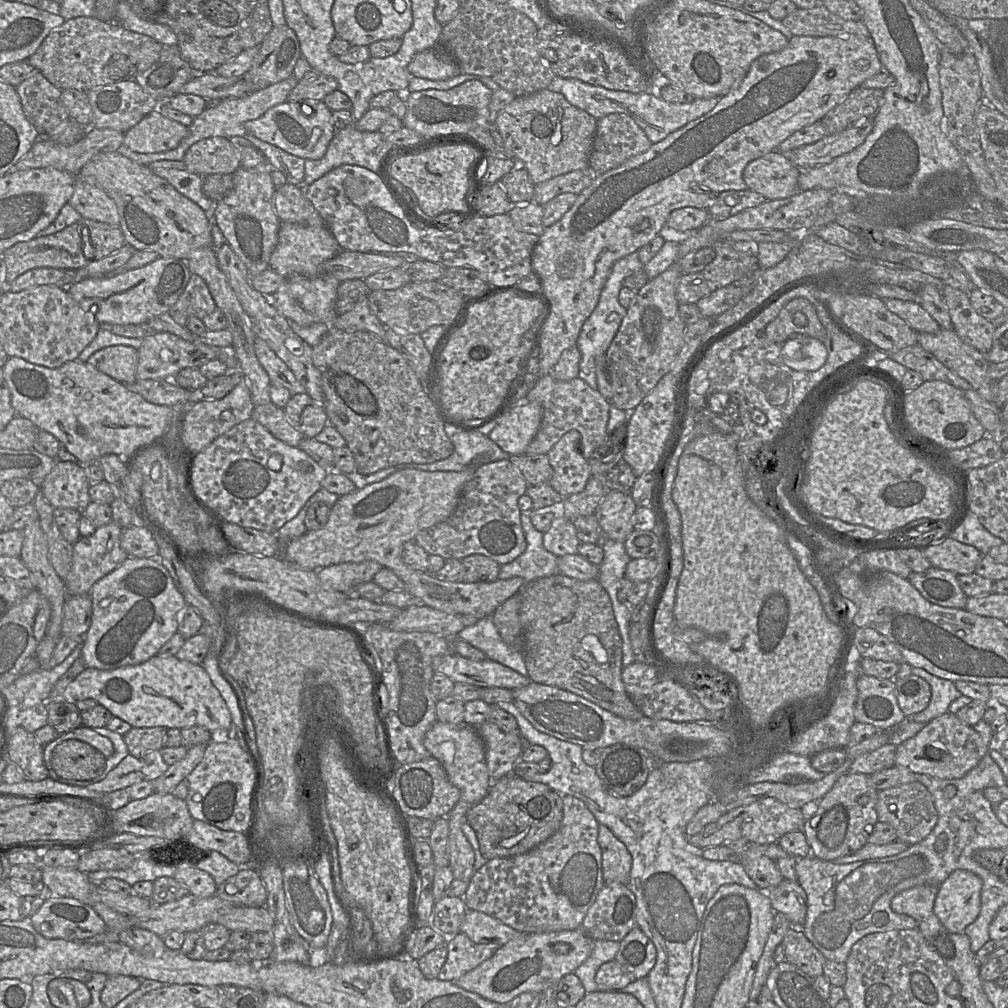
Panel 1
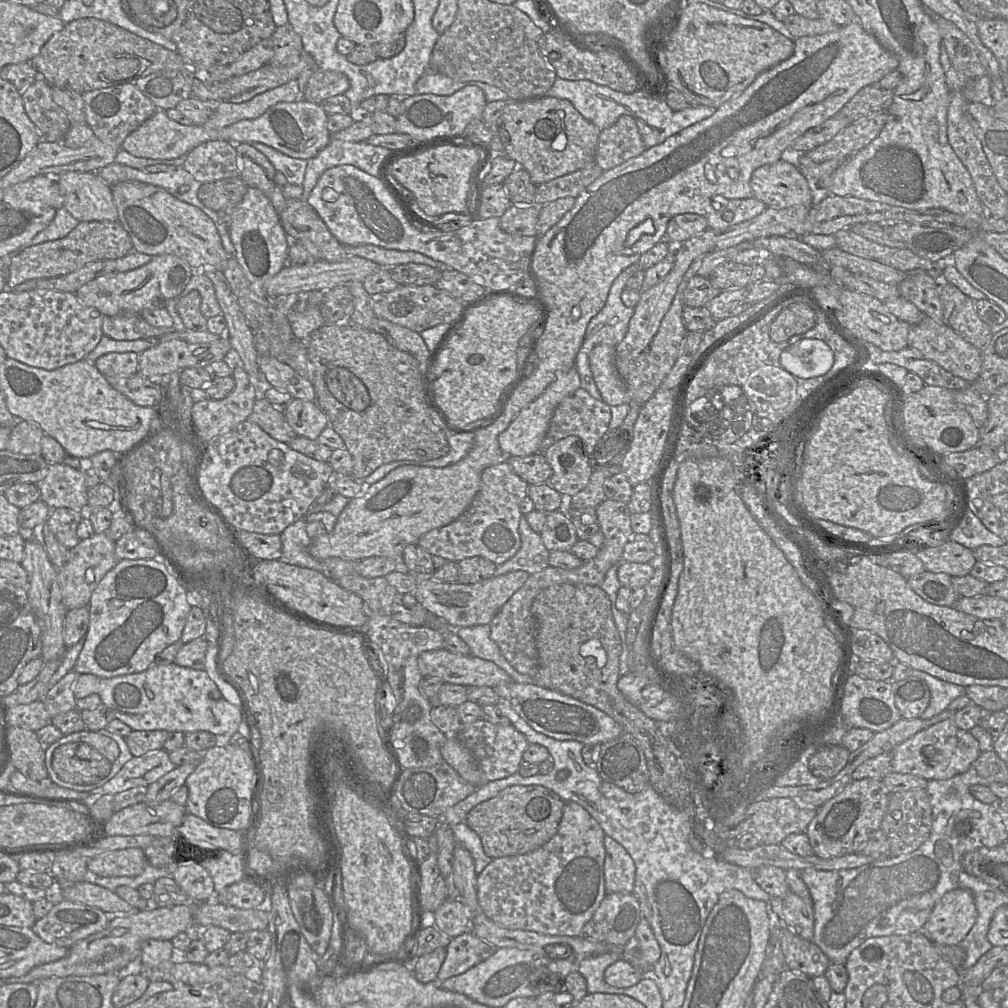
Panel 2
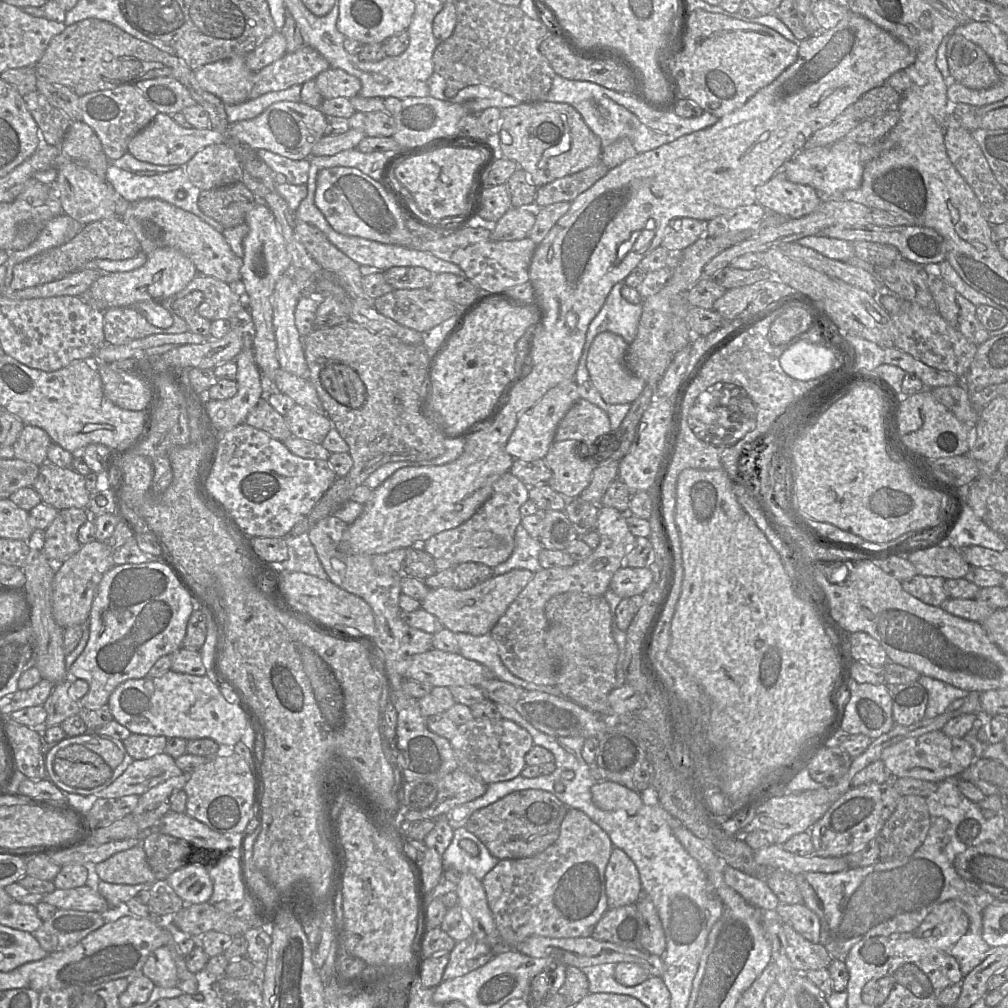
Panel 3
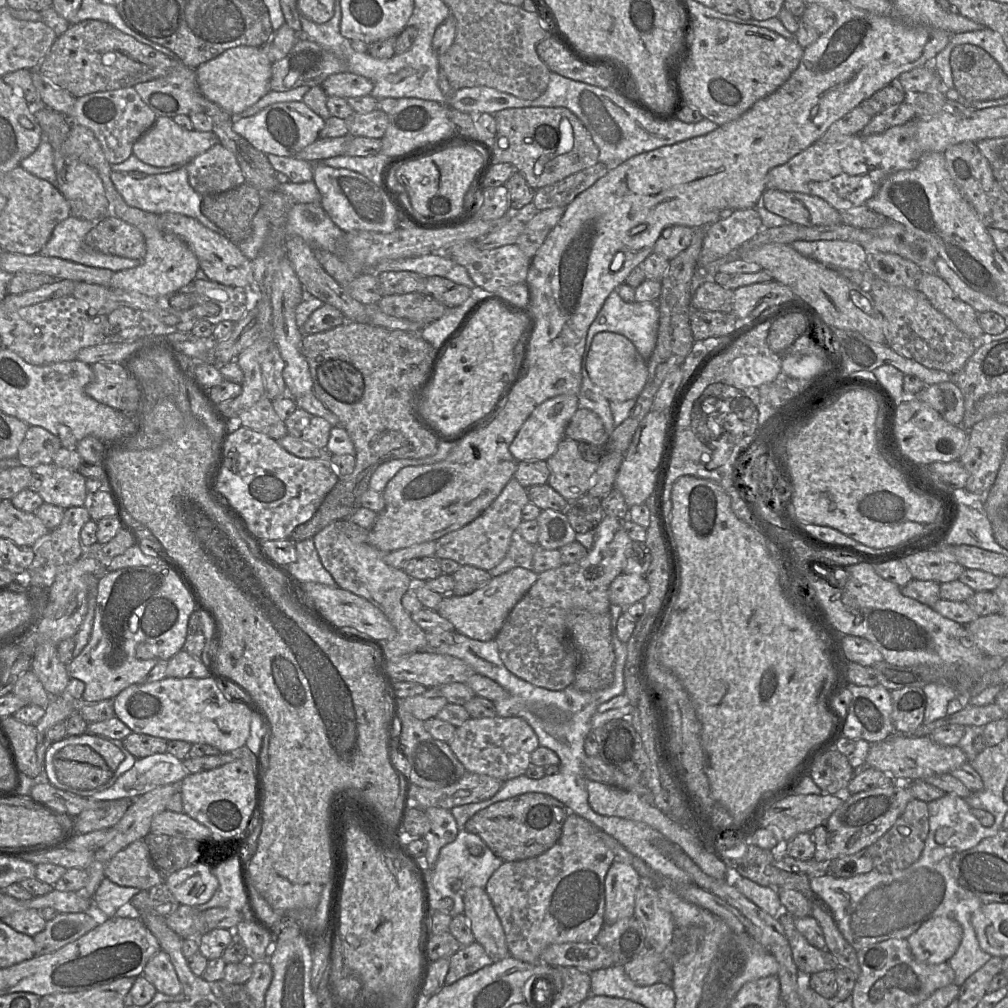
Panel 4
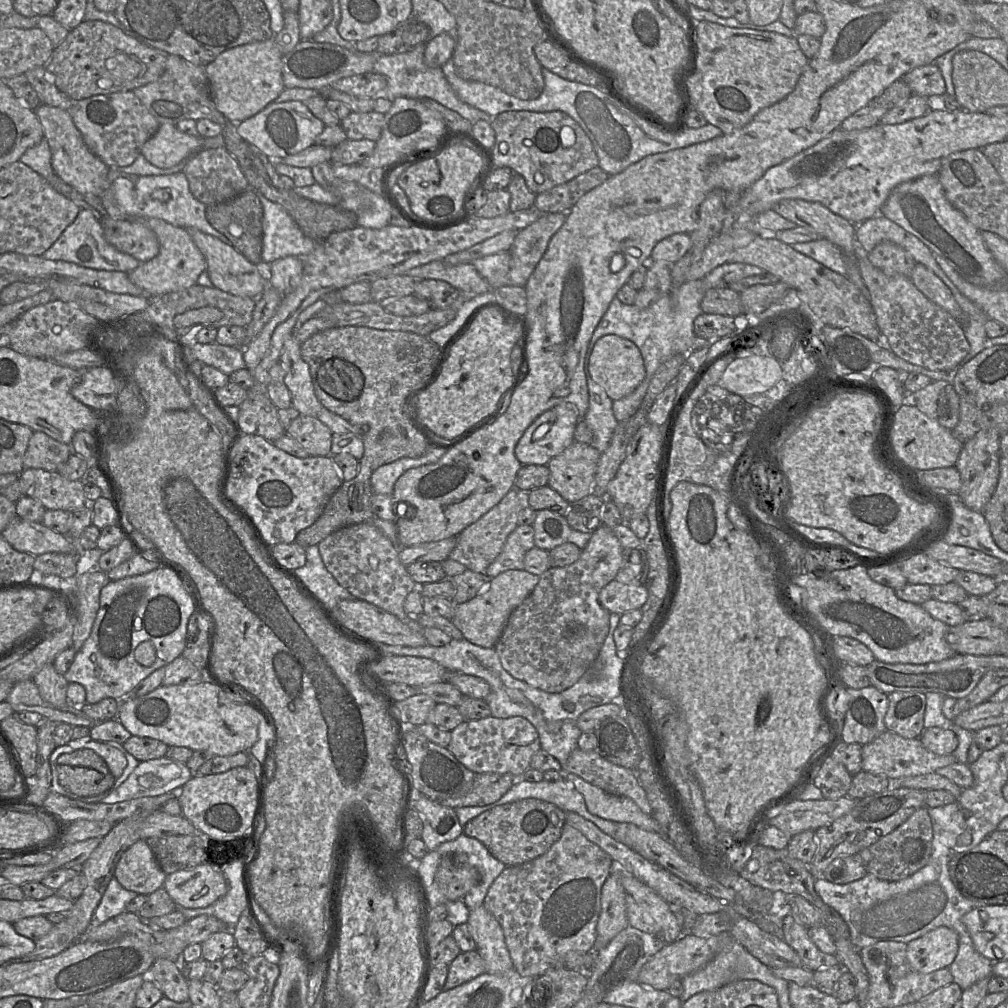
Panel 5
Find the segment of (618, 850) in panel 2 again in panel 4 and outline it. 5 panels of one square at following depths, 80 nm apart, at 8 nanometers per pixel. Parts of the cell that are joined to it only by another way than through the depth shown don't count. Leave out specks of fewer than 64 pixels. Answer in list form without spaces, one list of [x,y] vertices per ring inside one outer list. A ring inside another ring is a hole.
[[[615,860],[605,877],[604,924],[634,916],[635,894],[641,878],[635,869]]]

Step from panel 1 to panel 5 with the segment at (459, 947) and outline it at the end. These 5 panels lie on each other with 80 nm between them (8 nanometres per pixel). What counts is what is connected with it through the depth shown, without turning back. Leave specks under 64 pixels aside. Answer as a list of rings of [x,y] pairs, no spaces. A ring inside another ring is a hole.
[[[477,950],[460,952],[449,964],[443,991],[451,990],[486,972],[486,965]]]

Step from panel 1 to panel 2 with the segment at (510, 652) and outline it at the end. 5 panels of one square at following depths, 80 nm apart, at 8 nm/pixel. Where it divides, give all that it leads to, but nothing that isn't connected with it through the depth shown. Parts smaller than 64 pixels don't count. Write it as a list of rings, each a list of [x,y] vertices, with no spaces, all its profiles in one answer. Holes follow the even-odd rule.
[[[490,624],[460,627],[455,631],[458,637],[468,645],[472,656],[495,663],[516,683],[535,684],[532,677],[517,672],[504,658],[498,645],[491,638]]]

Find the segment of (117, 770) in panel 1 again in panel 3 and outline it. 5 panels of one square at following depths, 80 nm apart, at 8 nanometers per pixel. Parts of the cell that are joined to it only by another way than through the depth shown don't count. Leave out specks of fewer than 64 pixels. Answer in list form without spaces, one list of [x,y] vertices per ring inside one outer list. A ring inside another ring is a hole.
[[[163,752],[147,759],[134,760],[112,784],[95,794],[97,798],[142,795],[152,787],[183,772],[175,759]]]

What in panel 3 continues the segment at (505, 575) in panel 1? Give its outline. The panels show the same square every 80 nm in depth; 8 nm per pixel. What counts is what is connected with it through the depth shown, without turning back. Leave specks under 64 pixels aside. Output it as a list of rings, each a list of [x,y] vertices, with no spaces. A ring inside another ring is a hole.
[[[520,523],[515,533],[515,548],[505,562],[493,568],[494,576],[503,575],[513,569],[538,572],[542,569],[539,563],[539,554],[543,549],[540,540],[531,537]]]

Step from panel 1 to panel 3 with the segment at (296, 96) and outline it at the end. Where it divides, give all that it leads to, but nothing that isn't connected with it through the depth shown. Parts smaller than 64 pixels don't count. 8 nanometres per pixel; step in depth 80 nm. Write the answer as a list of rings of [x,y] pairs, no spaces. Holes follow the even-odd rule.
[[[329,68],[315,77],[315,84],[323,99],[346,97],[348,99],[358,95],[361,81],[337,68]]]

